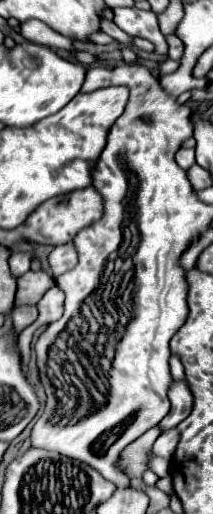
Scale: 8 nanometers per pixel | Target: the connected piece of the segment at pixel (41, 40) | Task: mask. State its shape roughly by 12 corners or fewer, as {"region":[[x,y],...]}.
{"region":[[28,20],[20,34],[28,42],[70,50],[72,42],[40,20]]}

